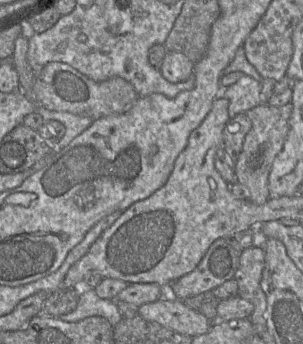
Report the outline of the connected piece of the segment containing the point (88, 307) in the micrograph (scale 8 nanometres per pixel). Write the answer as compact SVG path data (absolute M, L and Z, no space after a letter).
M94 288L80 289L77 307L74 311L60 315L63 321L77 322L90 316L102 316L114 327L122 319L114 300L99 297Z

